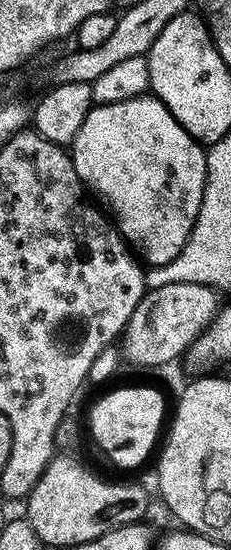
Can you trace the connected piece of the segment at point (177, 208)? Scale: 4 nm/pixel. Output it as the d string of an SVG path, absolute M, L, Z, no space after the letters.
M141 95L118 103L93 104L86 119L82 119L82 127L78 127L70 152L82 184L91 192L93 189L112 208L116 228L149 266L170 263L182 251L202 203L208 158L205 146L182 128L157 97Z

